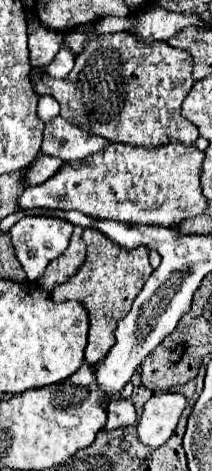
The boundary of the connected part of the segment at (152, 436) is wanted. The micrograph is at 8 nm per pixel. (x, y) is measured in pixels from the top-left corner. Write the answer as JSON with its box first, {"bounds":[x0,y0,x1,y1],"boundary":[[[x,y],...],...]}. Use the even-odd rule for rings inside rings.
{"bounds":[137,393,187,447],"boundary":[[[179,393],[153,395],[141,413],[137,423],[137,437],[147,447],[161,447],[175,431],[175,425],[187,405],[187,399]]]}

